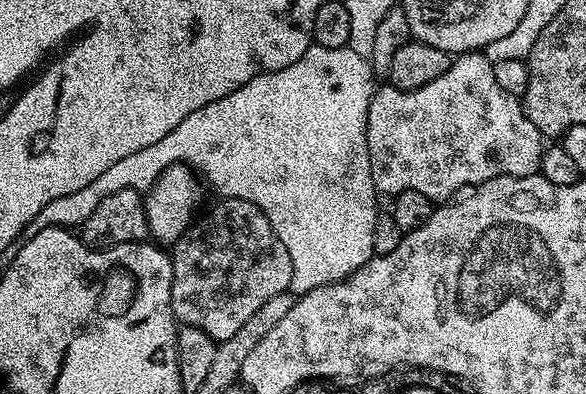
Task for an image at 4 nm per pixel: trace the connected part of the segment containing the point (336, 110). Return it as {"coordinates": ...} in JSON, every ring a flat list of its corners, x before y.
{"coordinates":[[311,44,304,51,304,55,300,55,300,59,290,62,288,67,284,67,280,71,256,75,251,81,244,83,244,87,236,87,236,91,232,91,232,95,224,95,224,99,216,99,212,103,208,103,208,107,200,107,200,111,192,111,192,115,188,115,188,119,180,119,180,124,177,127,172,127,172,131,168,131,168,135,164,135,164,139,152,143,152,147,144,147,140,151,120,159,117,163,112,163,112,167,108,167,108,171,102,172,101,175,96,175,96,179,92,179,92,183,88,183,88,187,82,188,81,191,72,191,72,195,64,195,61,199,52,199,52,203,48,203,48,207,44,207,44,211,40,211,40,215,36,215,36,219,32,219,22,228,21,240,32,239,40,231,44,231,53,225,81,227,84,219,88,219,88,215,92,215,93,209,100,204,100,199,125,189,149,190,150,186,156,183,158,176,168,167,188,165,209,188,211,185,219,193,217,195,219,198,235,197,236,199,244,199,248,203,260,207,260,211,264,211,272,231,276,231,276,239,280,239,280,243,284,243,284,251,288,251,288,259,292,259,290,293,301,295,312,291,316,287,336,285,344,278,351,277,357,269,364,267,364,263,368,263,371,257,375,256,374,228,380,216,380,210,378,210,380,197,374,188,372,167,368,159,368,143,366,142,368,103,372,99,376,88,374,80,376,80,376,74,373,65,370,64,367,58,356,55,356,51,352,51,349,47,341,49,340,47,320,47]]}

